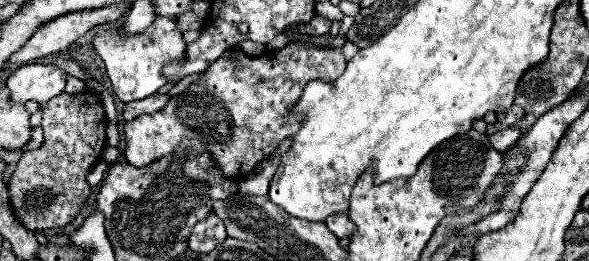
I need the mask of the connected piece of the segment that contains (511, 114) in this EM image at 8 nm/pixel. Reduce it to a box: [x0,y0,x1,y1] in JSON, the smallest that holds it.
[496,105,524,127]

